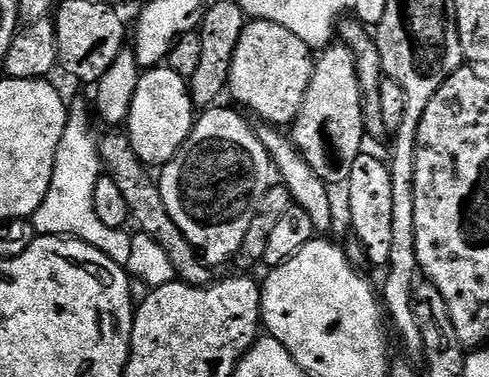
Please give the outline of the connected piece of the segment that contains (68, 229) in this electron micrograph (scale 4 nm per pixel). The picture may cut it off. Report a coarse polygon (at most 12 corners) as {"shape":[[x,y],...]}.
{"shape":[[71,102],[37,234],[81,241],[127,267],[133,234],[94,215],[94,117]]}

